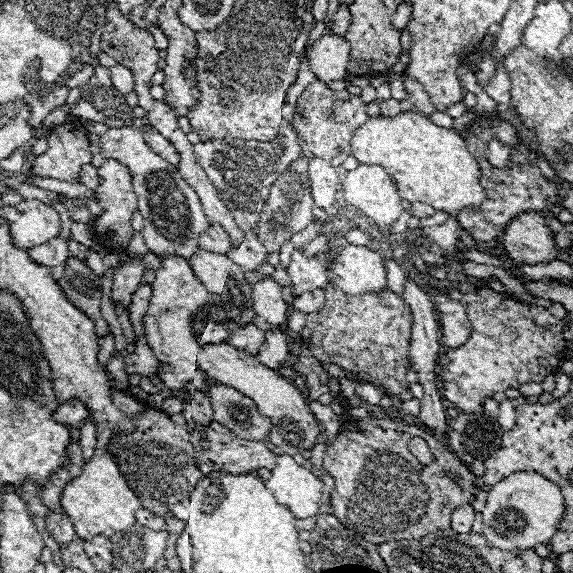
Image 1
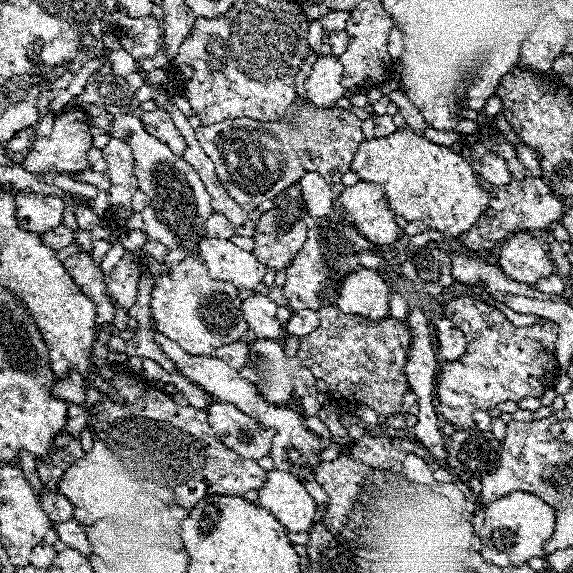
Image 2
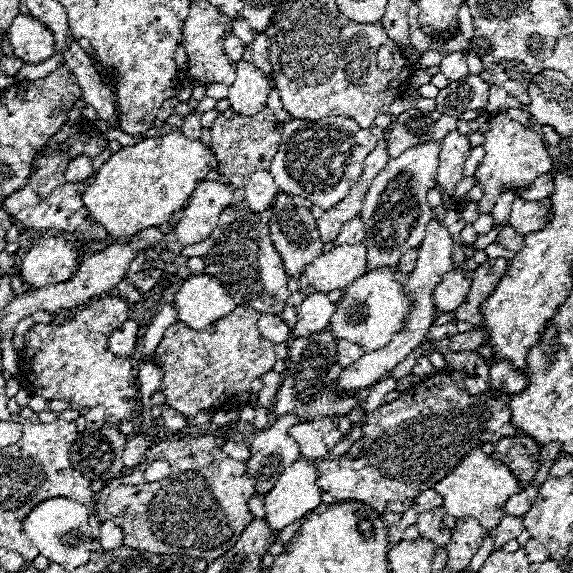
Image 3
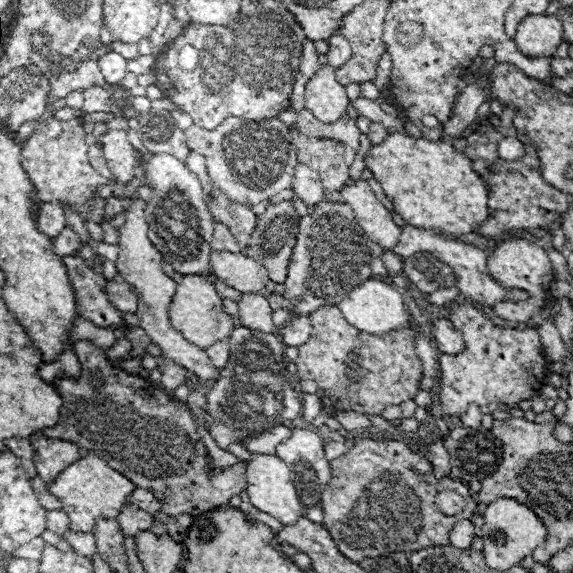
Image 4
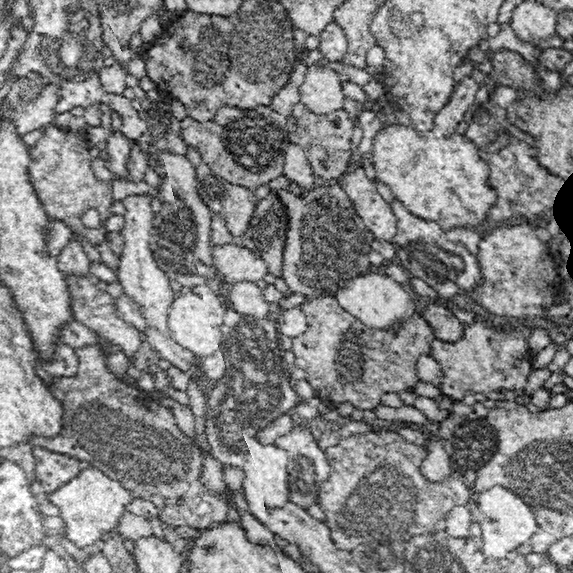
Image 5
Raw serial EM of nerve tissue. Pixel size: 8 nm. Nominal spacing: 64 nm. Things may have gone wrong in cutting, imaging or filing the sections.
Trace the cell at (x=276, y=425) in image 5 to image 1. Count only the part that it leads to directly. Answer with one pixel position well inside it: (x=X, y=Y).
(x=237, y=412)

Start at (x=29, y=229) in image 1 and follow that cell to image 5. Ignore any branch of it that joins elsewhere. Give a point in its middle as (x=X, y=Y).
(x=59, y=235)

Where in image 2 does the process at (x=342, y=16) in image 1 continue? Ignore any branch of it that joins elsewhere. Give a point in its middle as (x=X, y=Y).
(x=339, y=42)

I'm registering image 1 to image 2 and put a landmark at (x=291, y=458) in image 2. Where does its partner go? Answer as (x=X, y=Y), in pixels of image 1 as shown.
(x=294, y=441)

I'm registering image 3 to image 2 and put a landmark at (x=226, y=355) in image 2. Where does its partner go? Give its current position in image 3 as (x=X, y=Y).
(x=346, y=355)

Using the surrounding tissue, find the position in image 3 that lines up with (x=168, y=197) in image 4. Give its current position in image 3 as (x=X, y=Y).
(x=404, y=197)

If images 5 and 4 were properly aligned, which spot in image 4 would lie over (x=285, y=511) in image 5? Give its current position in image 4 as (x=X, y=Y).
(x=289, y=523)

